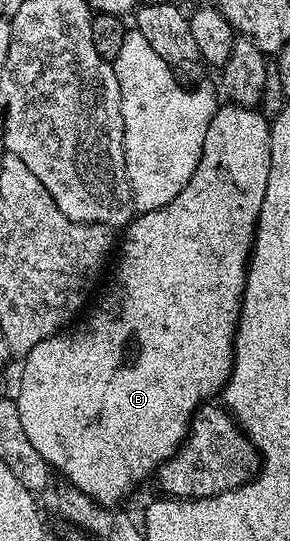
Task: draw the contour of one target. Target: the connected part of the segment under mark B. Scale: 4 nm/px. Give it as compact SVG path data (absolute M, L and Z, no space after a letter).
M233 104L219 105L215 109L212 120L208 124L208 132L204 136L204 148L200 152L200 164L196 164L196 172L188 184L184 184L184 192L180 192L167 206L159 210L148 210L139 213L125 227L126 239L122 242L122 251L118 254L118 263L114 266L114 275L110 278L110 287L102 298L98 310L94 310L82 323L63 328L57 334L48 336L48 340L40 340L32 352L24 355L26 362L22 366L22 379L16 382L16 401L20 412L20 424L24 427L32 448L44 456L44 460L55 471L58 470L67 479L69 485L84 492L101 506L111 508L122 504L122 501L145 480L153 475L158 467L182 449L190 433L190 424L198 407L217 399L226 388L226 382L234 367L234 334L238 331L238 320L242 316L242 297L246 287L246 268L250 265L250 256L254 252L254 235L258 233L258 217L264 208L264 196L268 192L268 176L270 175L270 132L271 123L266 123L257 109Z

